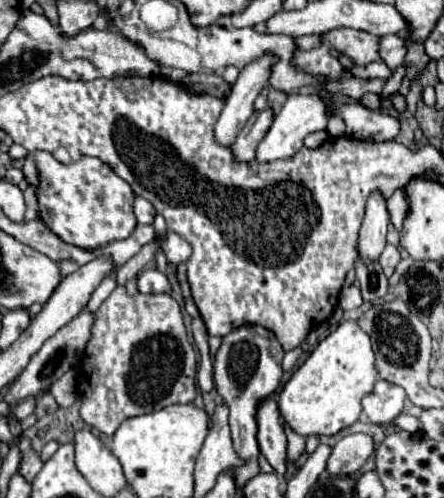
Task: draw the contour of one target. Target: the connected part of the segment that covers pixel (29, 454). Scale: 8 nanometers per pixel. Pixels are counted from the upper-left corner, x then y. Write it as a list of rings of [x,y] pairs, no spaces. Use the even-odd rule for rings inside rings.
[[[20,435],[20,437],[18,437],[18,447],[20,447],[20,453],[22,453],[20,473],[22,473],[28,481],[34,481],[34,477],[36,477],[38,471],[42,469],[42,461],[40,461],[38,453],[32,449],[30,439],[28,439],[26,435]]]

